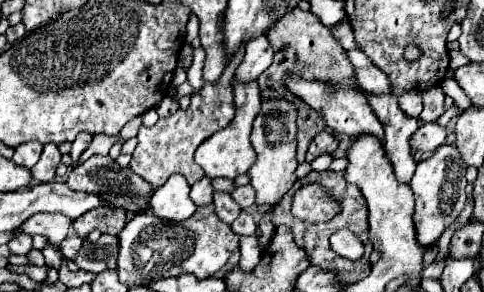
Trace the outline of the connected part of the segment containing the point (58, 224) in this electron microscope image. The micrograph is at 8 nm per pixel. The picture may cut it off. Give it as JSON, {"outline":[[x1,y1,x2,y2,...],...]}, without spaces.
{"outline":[[36,213,24,225,24,233,28,235,46,235,52,243,60,243,72,225,72,219,62,213]]}

